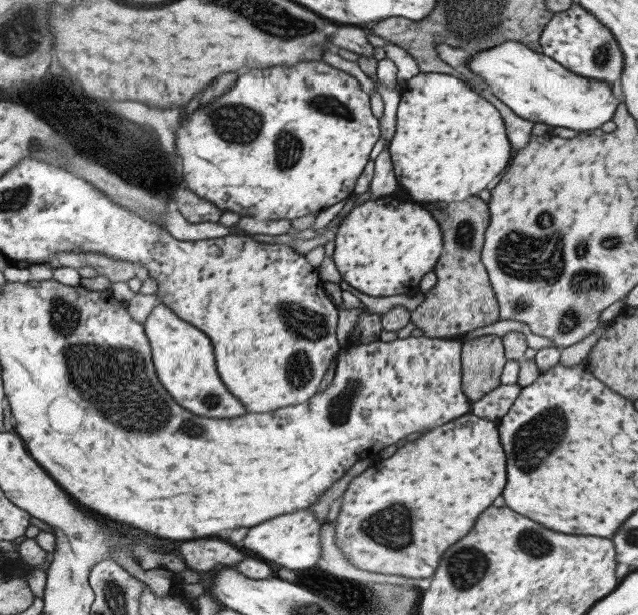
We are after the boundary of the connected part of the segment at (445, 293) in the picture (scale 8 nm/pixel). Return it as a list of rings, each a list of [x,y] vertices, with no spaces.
[[[472,196],[472,198],[468,198],[468,200],[458,201],[458,202],[448,202],[446,204],[438,203],[421,203],[423,207],[426,207],[431,213],[432,216],[438,221],[440,228],[442,229],[443,234],[443,251],[441,257],[439,258],[440,262],[434,267],[434,272],[436,272],[437,283],[434,285],[432,290],[426,292],[425,299],[422,301],[422,304],[419,305],[414,311],[411,312],[411,321],[423,331],[424,336],[428,338],[440,338],[440,339],[448,339],[454,338],[455,336],[460,336],[462,333],[466,335],[470,330],[474,330],[475,328],[480,328],[481,326],[488,326],[489,324],[494,324],[499,321],[499,304],[496,298],[496,293],[492,288],[491,281],[489,280],[489,274],[485,269],[485,264],[482,262],[481,254],[482,249],[485,243],[484,233],[490,224],[490,207],[487,202],[484,200],[480,200],[480,198],[476,198],[476,196]]]

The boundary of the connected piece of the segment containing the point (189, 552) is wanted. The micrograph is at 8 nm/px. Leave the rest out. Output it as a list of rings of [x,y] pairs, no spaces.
[[[190,540],[180,544],[178,552],[182,558],[186,556],[186,566],[202,573],[214,570],[220,564],[235,567],[246,558],[236,548],[220,540]]]

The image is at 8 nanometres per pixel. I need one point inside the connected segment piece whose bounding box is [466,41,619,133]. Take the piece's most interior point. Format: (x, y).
(536, 87)

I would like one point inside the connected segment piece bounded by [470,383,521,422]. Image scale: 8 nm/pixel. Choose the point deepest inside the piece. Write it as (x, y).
(493, 406)

